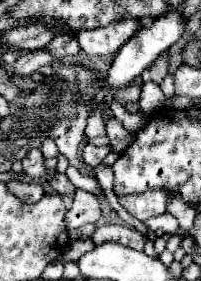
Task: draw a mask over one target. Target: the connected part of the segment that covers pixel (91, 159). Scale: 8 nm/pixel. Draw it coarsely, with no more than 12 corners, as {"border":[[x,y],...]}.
{"border":[[87,143],[83,161],[97,167],[111,147],[97,147]]}

